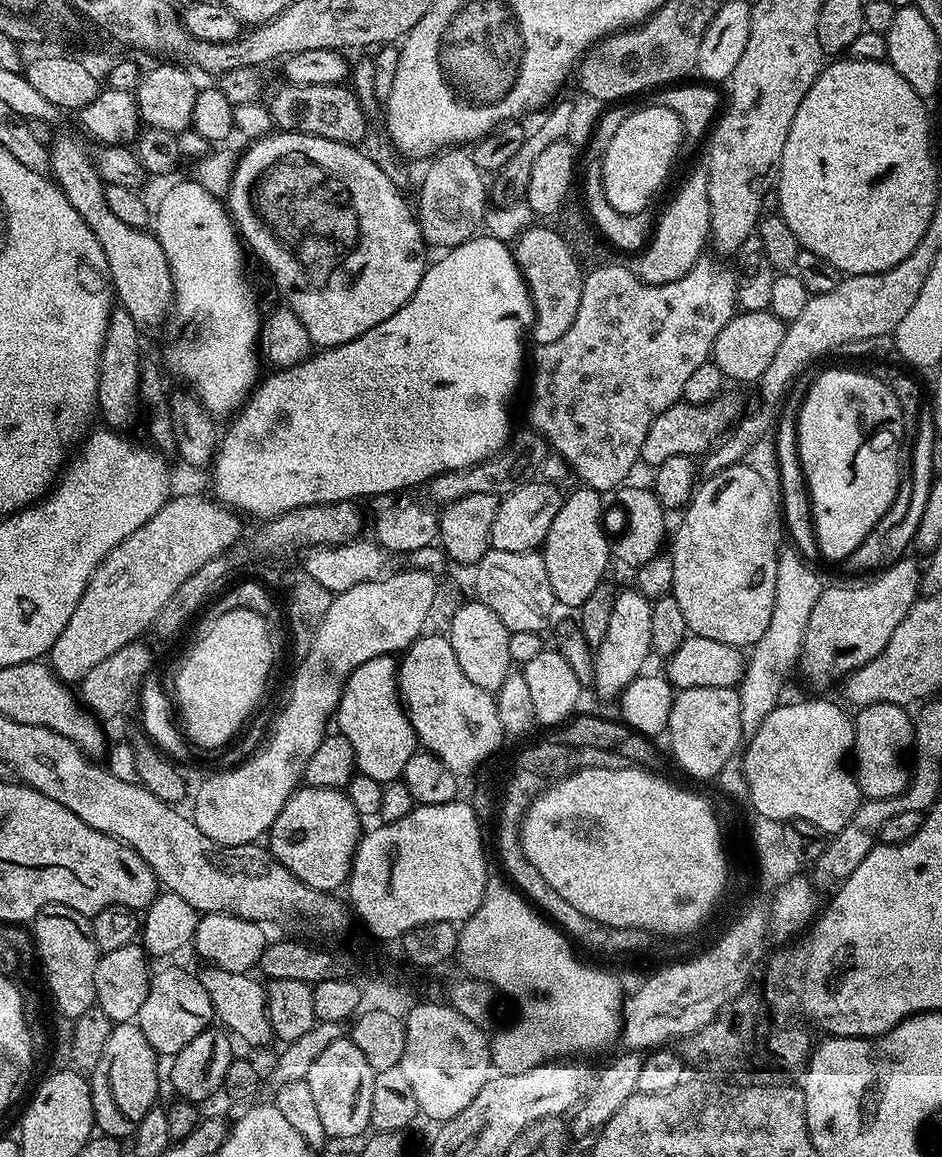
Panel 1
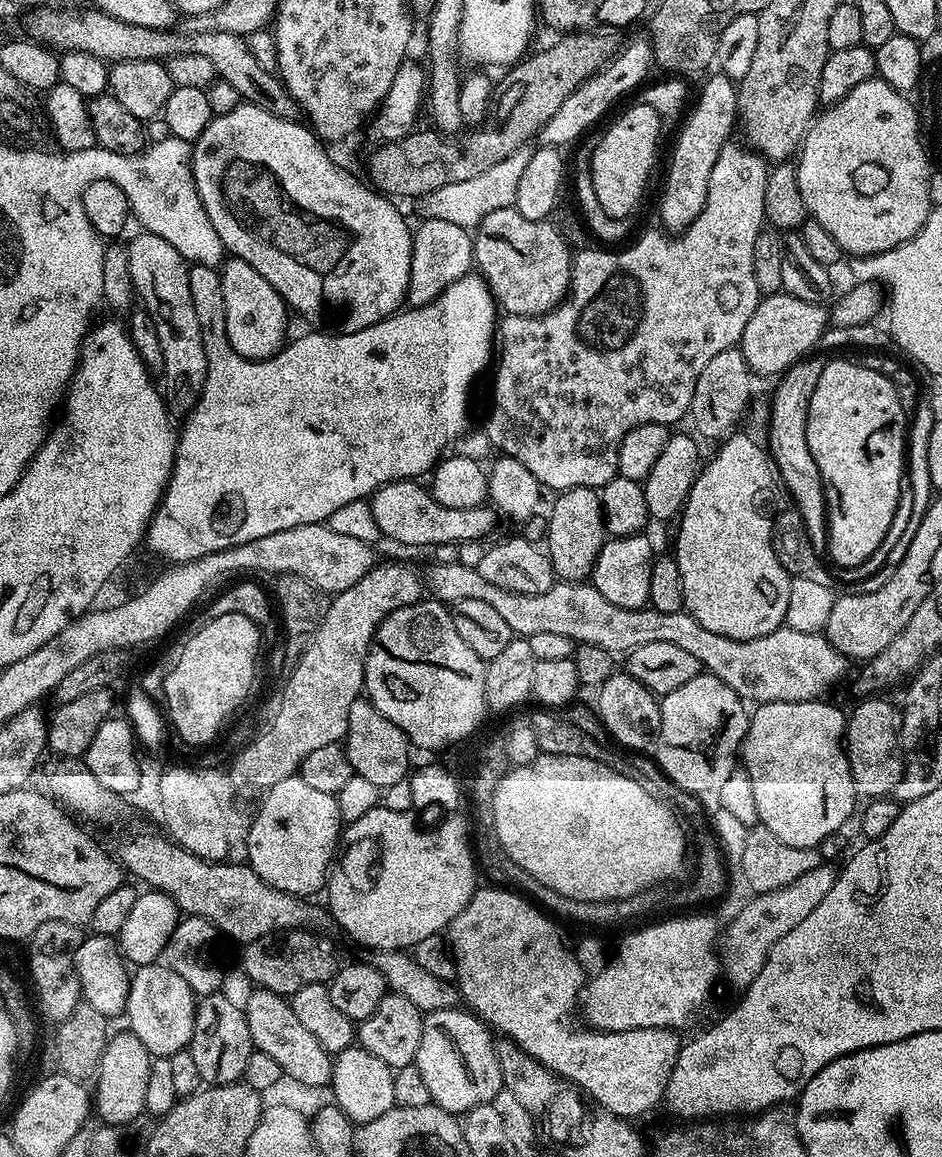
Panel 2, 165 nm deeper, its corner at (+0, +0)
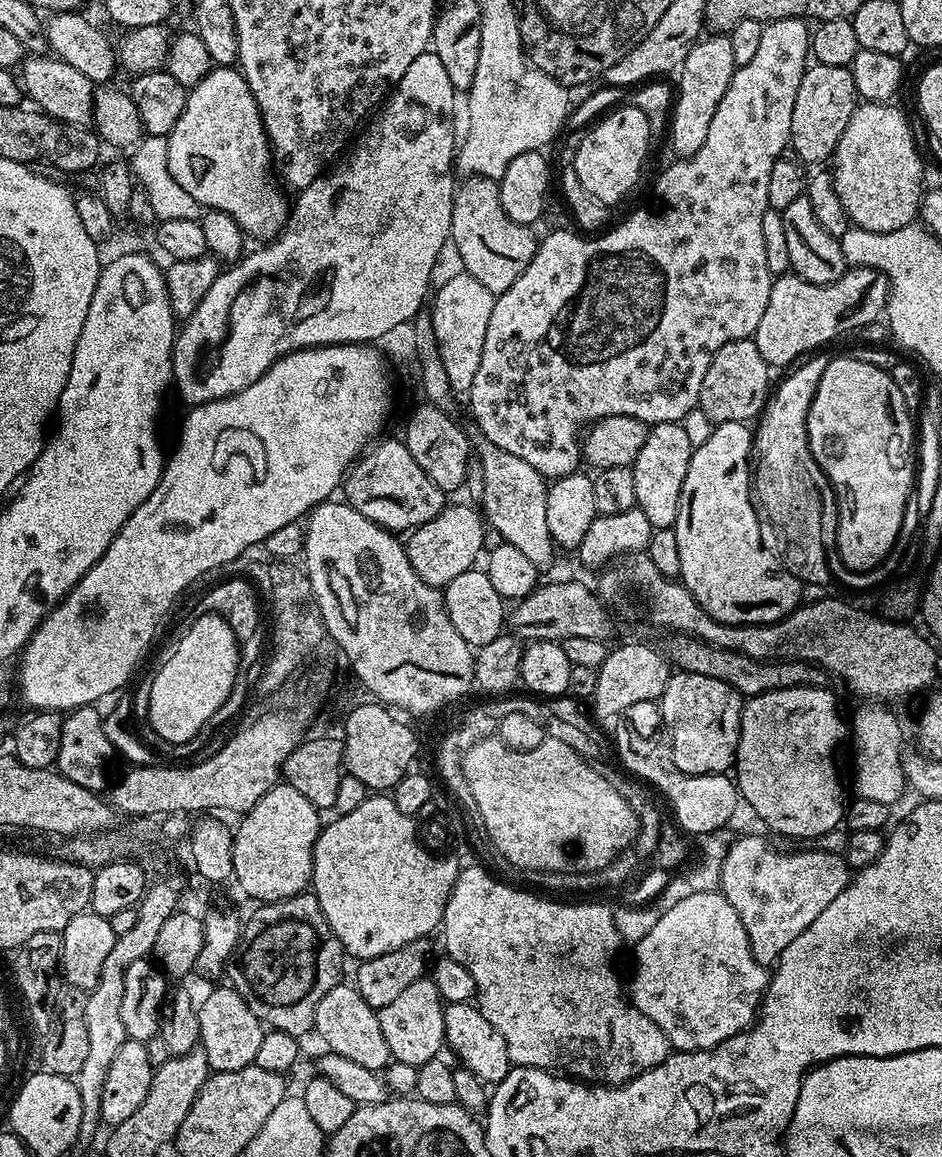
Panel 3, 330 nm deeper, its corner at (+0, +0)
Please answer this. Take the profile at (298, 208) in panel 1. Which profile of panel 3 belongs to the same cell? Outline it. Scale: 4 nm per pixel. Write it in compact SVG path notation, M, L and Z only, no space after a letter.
M213 67L212 71L191 85L186 106L167 139L170 174L186 190L186 194L190 194L190 198L207 209L230 214L230 218L234 218L243 232L251 239L253 236L256 242L271 242L280 235L288 222L290 200L280 193L281 185L274 175L274 157L268 131L264 129L258 102L254 102L254 94L239 67Z

